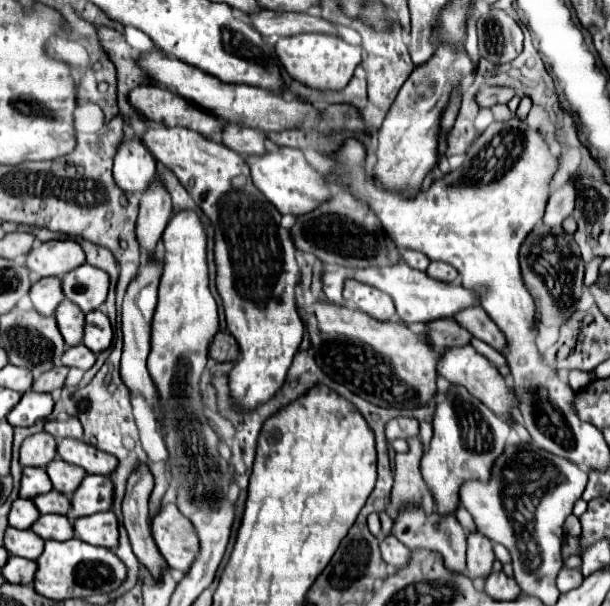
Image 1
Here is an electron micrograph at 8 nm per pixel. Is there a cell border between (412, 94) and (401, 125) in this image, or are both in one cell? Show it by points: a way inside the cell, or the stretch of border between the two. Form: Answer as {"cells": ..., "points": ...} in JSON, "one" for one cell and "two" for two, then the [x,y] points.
{"cells":"one","points":[[404,108]]}

